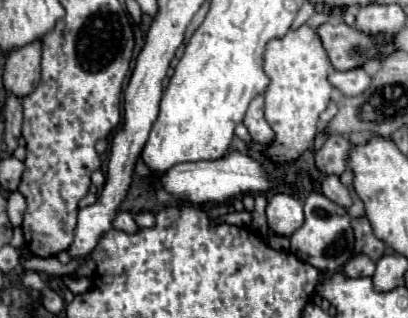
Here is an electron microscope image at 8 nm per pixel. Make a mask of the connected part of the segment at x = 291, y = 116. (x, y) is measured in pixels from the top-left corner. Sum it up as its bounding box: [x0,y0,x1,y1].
[264,24,332,162]

